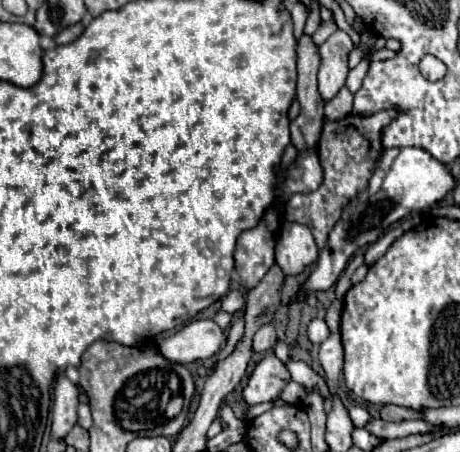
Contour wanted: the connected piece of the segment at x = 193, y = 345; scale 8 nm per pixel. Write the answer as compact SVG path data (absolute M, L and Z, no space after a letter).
M198 319L190 321L174 335L162 339L158 343L158 349L166 359L188 365L196 359L212 357L220 351L224 341L226 335L222 333L218 323L214 323L212 319Z

